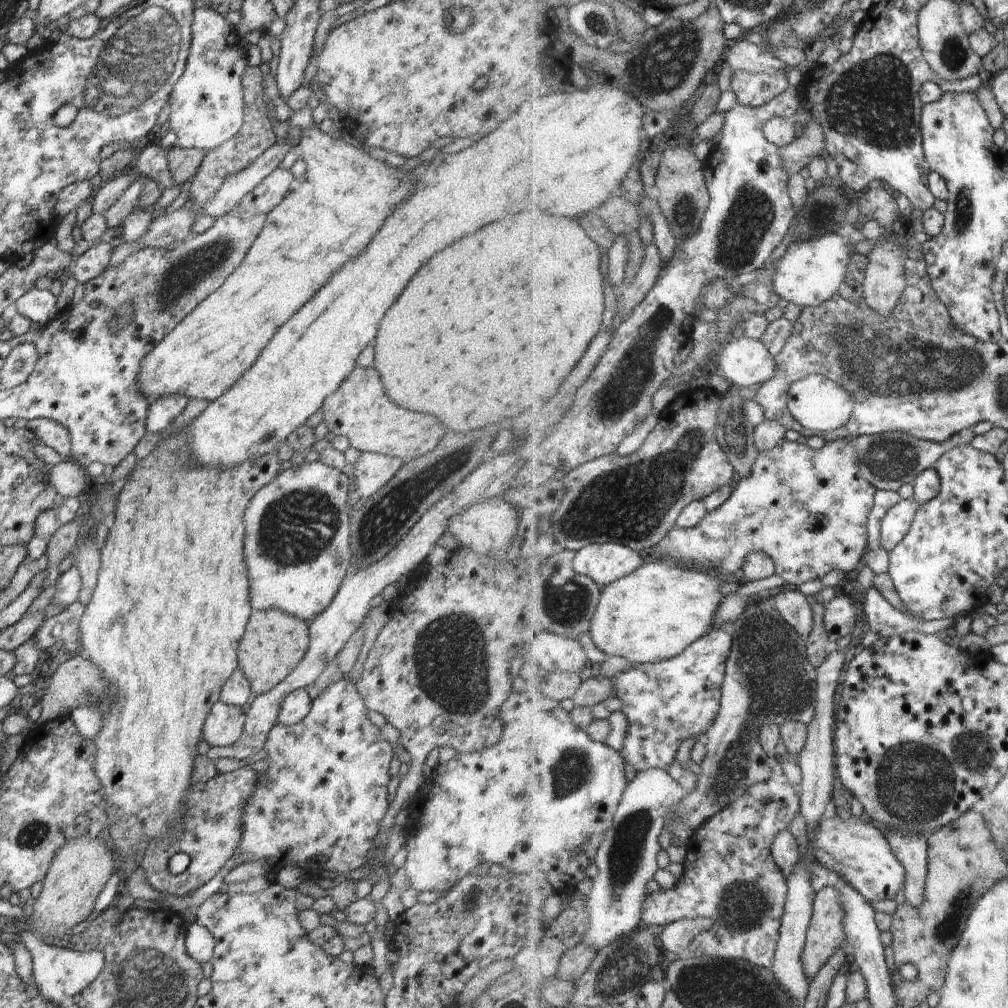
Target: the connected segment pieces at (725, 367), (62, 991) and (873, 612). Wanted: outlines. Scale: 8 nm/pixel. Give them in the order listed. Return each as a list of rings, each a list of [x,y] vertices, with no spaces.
[[[737,335],[717,355],[718,365],[730,385],[761,387],[778,372],[777,357],[764,340]]]
[[[22,932],[19,936],[22,937],[21,942],[32,958],[32,981],[36,984],[38,992],[46,1000],[50,1000],[50,1004],[62,1006],[66,998],[72,998],[78,992],[85,992],[87,986],[98,978],[104,968],[105,956],[100,951],[82,952],[48,945],[32,932]]]
[[[872,586],[863,600],[864,611],[869,626],[881,637],[894,638],[908,632],[926,632],[926,634],[944,634],[956,625],[956,618],[927,621],[923,618],[912,618],[906,612],[900,612],[890,602],[878,586]]]

